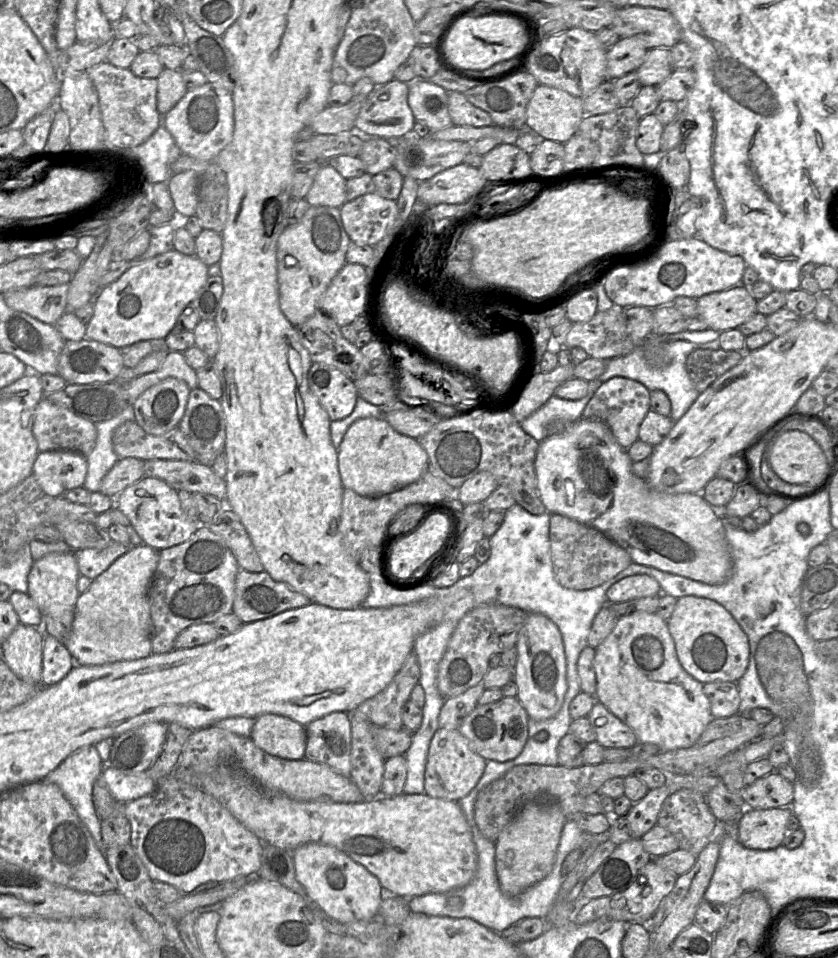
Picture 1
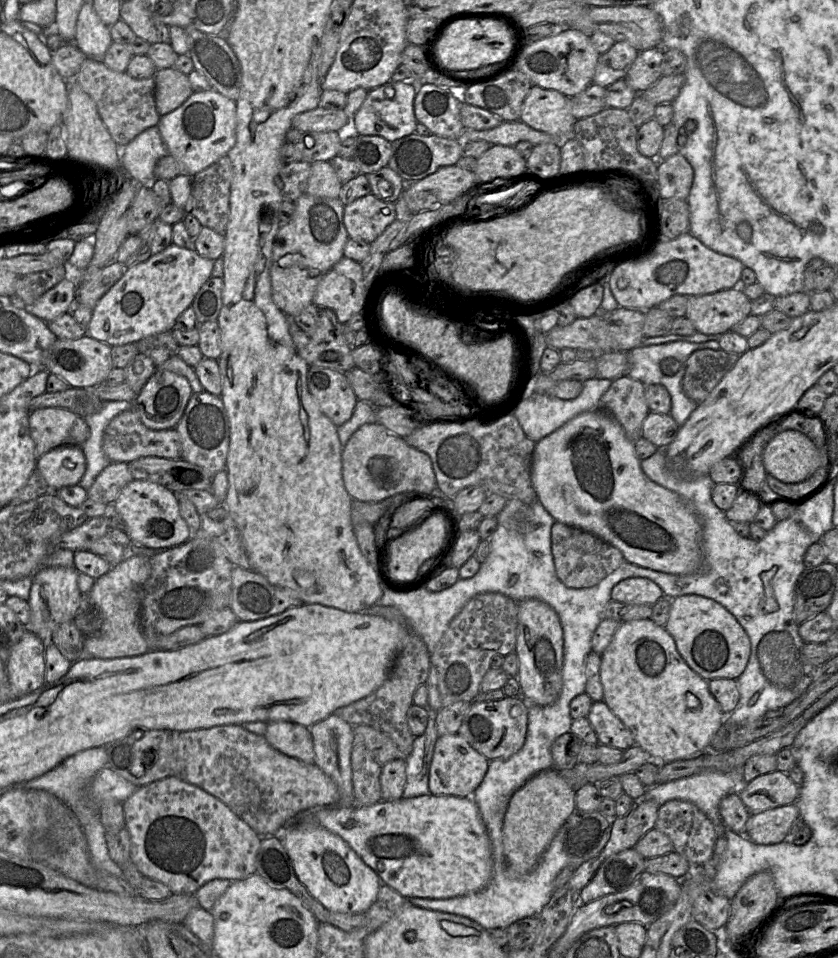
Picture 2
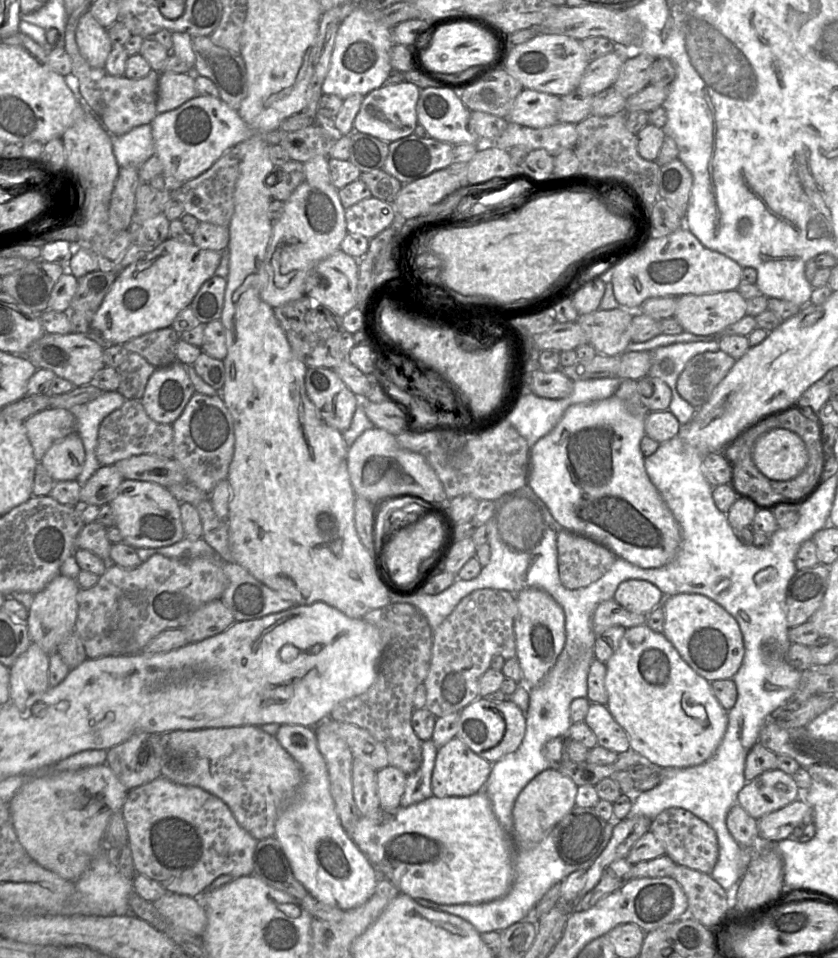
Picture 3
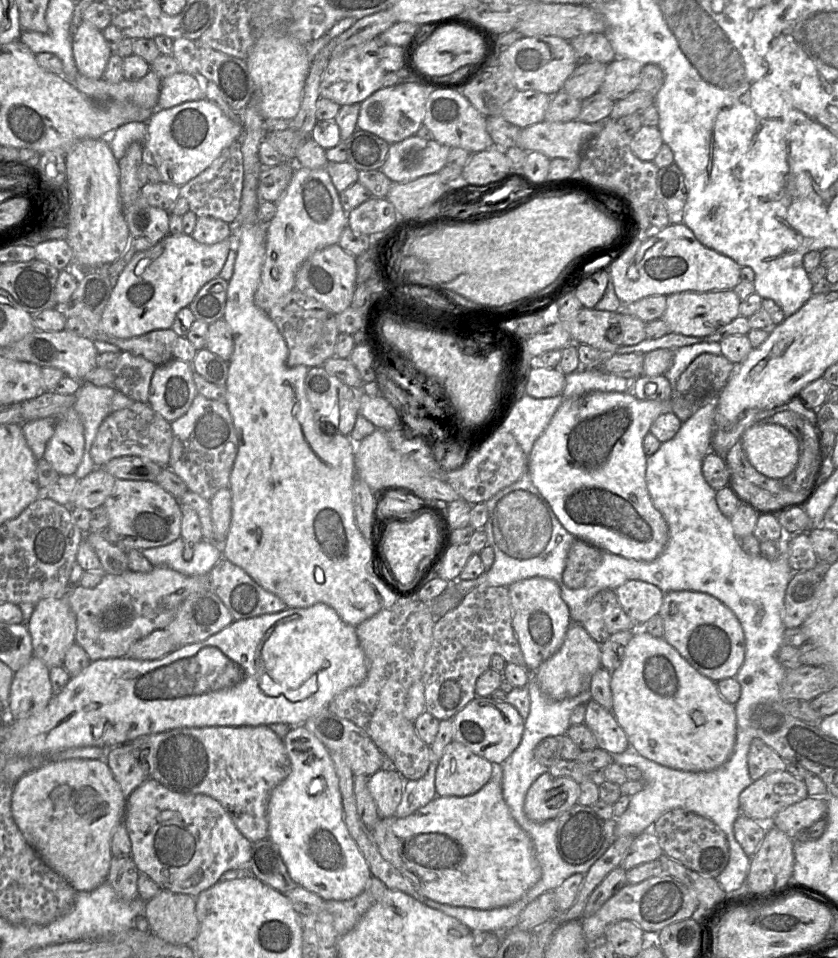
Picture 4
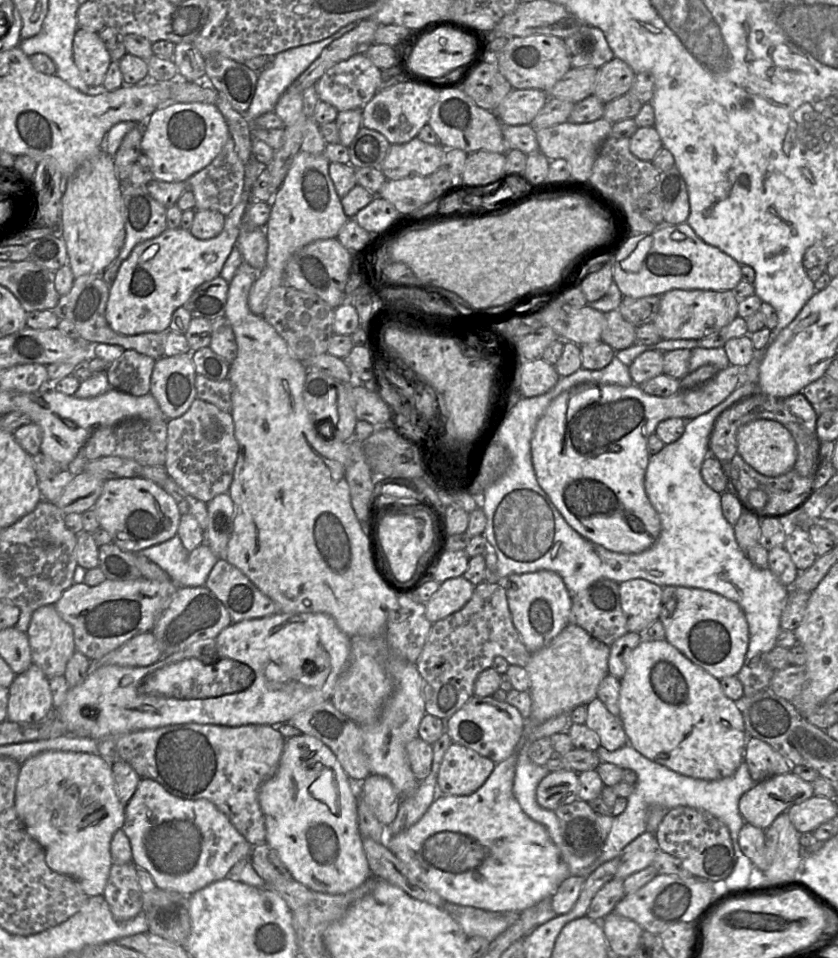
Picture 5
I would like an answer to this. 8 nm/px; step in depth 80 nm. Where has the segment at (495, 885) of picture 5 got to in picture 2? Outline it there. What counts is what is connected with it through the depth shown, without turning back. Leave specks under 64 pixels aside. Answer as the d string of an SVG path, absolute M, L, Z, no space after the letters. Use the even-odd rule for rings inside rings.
M422 795L395 801L381 800L373 805L351 808L339 805L314 807L297 814L286 825L297 823L300 817L314 820L319 826L341 837L362 861L385 884L406 899L448 899L484 889L492 878L491 843L478 806L472 797Z

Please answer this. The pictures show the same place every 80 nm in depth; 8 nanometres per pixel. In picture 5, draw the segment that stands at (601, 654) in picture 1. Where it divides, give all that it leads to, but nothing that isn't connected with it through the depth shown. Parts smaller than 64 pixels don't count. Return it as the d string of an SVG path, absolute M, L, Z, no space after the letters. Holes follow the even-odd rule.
M644 639L627 657L626 671L620 679L619 719L628 744L646 758L682 775L719 780L734 774L744 761L748 740L740 705L728 698L720 680L690 661L666 640Z

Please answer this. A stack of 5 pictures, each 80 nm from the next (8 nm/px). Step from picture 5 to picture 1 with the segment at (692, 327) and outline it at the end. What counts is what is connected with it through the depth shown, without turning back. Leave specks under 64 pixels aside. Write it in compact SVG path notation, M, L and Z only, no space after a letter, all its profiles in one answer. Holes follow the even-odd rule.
M742 284L704 295L697 304L698 318L718 332L737 329L757 313L757 300Z

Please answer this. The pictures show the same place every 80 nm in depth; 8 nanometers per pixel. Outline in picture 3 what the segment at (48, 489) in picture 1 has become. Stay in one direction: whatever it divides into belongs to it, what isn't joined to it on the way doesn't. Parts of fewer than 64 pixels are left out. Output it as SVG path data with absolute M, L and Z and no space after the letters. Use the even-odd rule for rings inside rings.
M77 432L55 442L40 463L55 482L76 480L85 462L85 449Z

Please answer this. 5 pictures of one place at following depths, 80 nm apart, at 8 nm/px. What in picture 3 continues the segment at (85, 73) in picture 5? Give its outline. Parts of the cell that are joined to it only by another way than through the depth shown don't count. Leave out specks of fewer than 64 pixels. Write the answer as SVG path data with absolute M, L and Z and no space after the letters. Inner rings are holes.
M87 11L79 19L76 43L82 57L94 68L104 68L113 48L108 31Z

